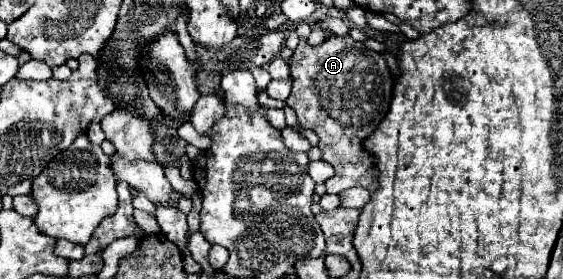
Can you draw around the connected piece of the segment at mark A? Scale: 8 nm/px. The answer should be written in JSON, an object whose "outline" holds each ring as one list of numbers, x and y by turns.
{"outline":[[332,35,318,47,306,45,302,39,290,59,290,71,292,71,292,93,286,99,286,103,296,111,298,123,304,129,312,129,320,137,320,151,322,151,322,161,330,163,334,167,334,177,330,177,324,185,328,193,340,193,350,187,364,187,368,191,374,191,378,185,376,181,376,167,374,159,368,155,368,151,362,149,362,139,368,137,378,123,384,119,388,113,390,105,390,95,392,95,392,75,390,69,384,61,384,57,376,51,366,49,360,41,354,41,350,35]]}

